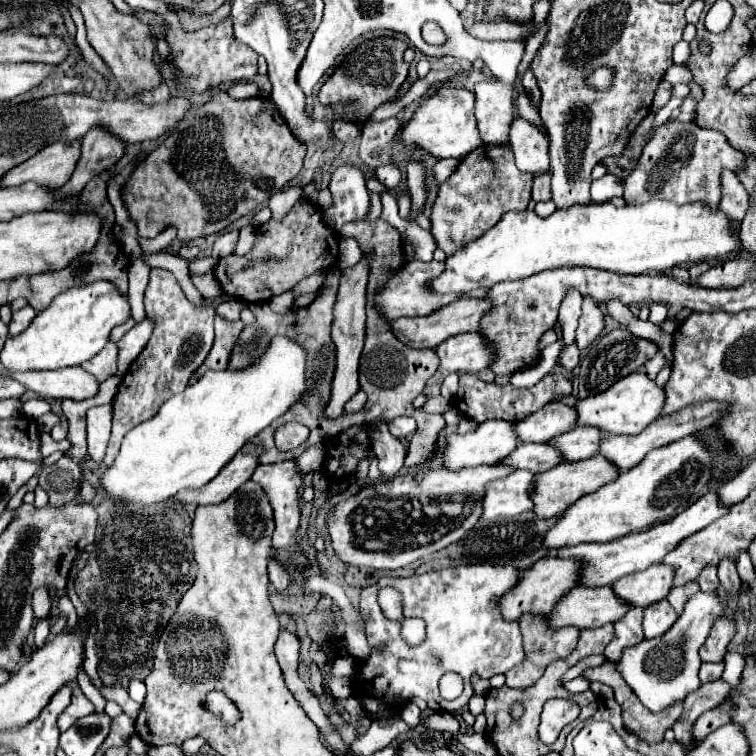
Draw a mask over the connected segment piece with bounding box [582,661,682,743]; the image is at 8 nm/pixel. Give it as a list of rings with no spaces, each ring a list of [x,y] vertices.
[[[606,661],[600,667],[590,667],[582,673],[584,679],[588,681],[600,681],[606,683],[614,689],[616,701],[622,707],[622,721],[626,731],[636,735],[638,739],[646,743],[658,743],[664,741],[664,733],[674,727],[674,709],[676,709],[676,719],[682,713],[682,705],[676,705],[672,709],[664,709],[658,715],[650,713],[640,699],[632,693],[632,689],[626,685],[626,681],[620,677],[618,671],[614,671],[614,663]]]

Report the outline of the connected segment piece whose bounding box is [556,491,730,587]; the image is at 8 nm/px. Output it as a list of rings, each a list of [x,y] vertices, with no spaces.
[[[706,493],[702,495],[694,505],[690,505],[686,511],[676,515],[674,519],[666,523],[658,523],[658,527],[650,527],[650,531],[642,531],[638,535],[626,535],[626,539],[614,539],[614,543],[582,543],[578,547],[564,547],[562,551],[556,551],[556,557],[578,557],[584,561],[584,573],[582,573],[582,585],[586,587],[602,587],[608,583],[614,583],[622,575],[642,571],[654,563],[660,563],[682,539],[702,531],[702,527],[708,527],[722,515],[726,515],[730,507],[722,505],[718,499],[718,493]]]

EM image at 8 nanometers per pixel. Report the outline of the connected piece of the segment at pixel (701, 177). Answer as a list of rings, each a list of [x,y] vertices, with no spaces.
[[[666,121],[652,141],[644,147],[634,171],[624,181],[624,201],[628,205],[642,205],[650,199],[666,199],[678,205],[704,201],[720,203],[720,171],[740,169],[744,155],[736,151],[720,131],[702,129],[696,123]]]

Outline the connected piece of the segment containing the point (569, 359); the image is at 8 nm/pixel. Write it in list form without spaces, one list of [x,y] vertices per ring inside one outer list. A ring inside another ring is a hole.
[[[572,343],[572,345],[564,345],[564,349],[560,351],[560,355],[558,355],[558,365],[562,367],[562,369],[566,369],[566,371],[572,371],[576,365],[578,365],[578,361],[580,361],[580,351],[578,351],[578,347]]]

